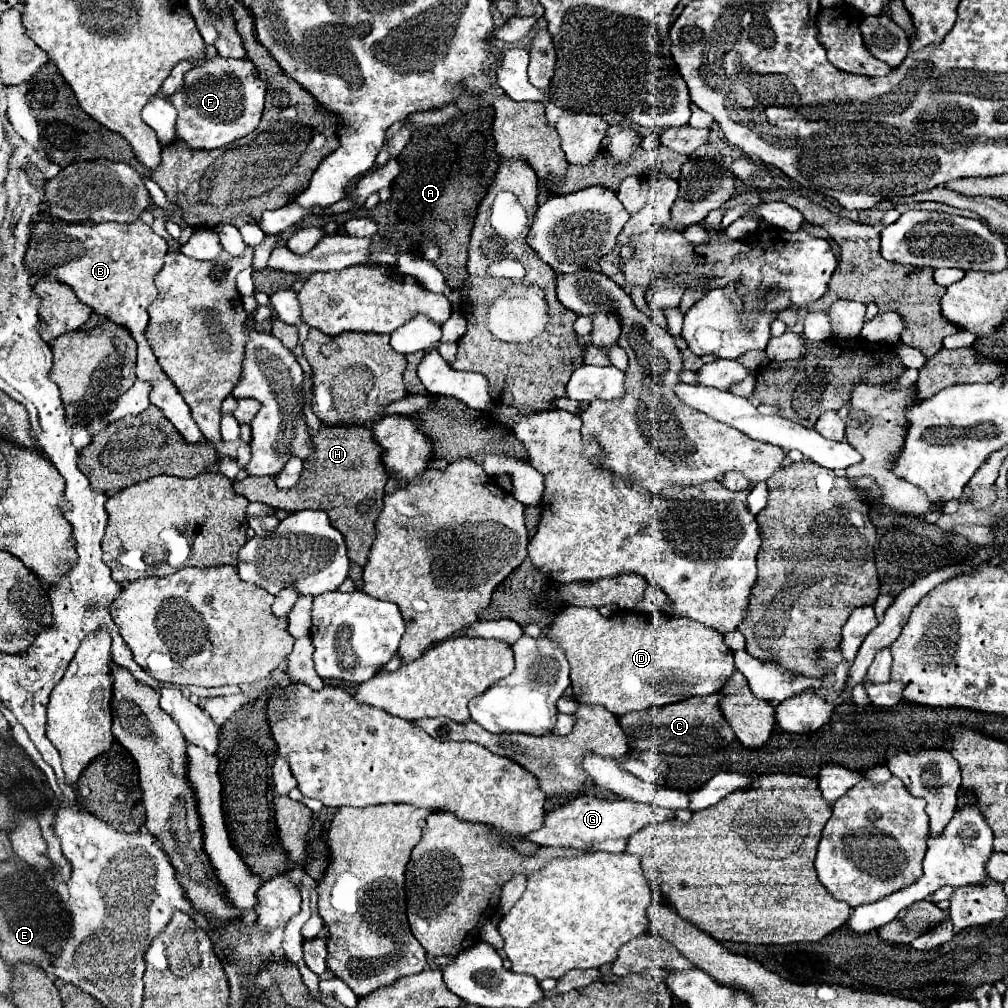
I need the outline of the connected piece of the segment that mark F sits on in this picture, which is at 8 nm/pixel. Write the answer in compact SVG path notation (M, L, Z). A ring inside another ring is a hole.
M213 58L199 60L199 64L185 74L183 90L171 96L177 108L177 138L187 142L189 148L219 148L237 138L247 136L259 126L267 84L255 74L249 60Z

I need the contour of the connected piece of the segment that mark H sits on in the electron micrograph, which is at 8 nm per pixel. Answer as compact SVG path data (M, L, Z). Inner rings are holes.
M325 426L311 438L315 452L305 460L298 484L291 490L279 490L275 478L247 476L233 482L233 490L249 502L263 502L287 512L295 510L323 510L331 524L343 534L349 558L365 566L371 542L375 538L375 520L383 508L383 488L389 480L381 462L381 446L375 444L373 434L365 426Z

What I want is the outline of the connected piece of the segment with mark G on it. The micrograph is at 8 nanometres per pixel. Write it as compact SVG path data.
M583 794L579 798L573 798L551 812L545 814L543 826L525 838L535 842L537 846L555 846L555 848L587 848L597 842L603 842L607 838L629 838L639 828L651 824L651 822L663 822L675 818L673 810L641 804L641 802L629 802L629 800L607 800L599 796Z

